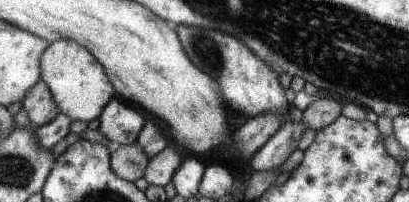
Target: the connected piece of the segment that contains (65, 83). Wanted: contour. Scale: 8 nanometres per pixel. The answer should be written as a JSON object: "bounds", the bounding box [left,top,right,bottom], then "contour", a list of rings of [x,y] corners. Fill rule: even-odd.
{"bounds":[40,38,113,121],"contour":[[[61,38],[51,42],[40,59],[40,68],[43,70],[42,80],[48,85],[55,98],[56,105],[61,113],[70,117],[72,121],[93,121],[103,115],[104,109],[113,97],[113,86],[104,66],[96,60],[96,56],[85,46]]]}

